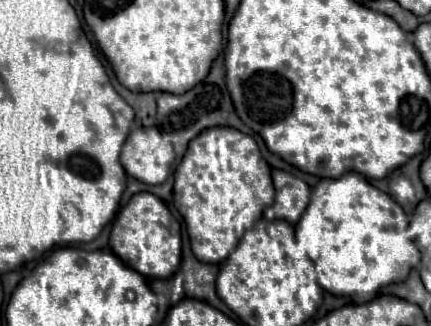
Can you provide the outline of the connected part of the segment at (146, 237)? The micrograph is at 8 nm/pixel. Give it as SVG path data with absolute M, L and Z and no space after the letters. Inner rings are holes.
M150 192L134 194L118 212L110 232L110 246L122 262L146 278L168 278L180 266L180 230L166 204Z

